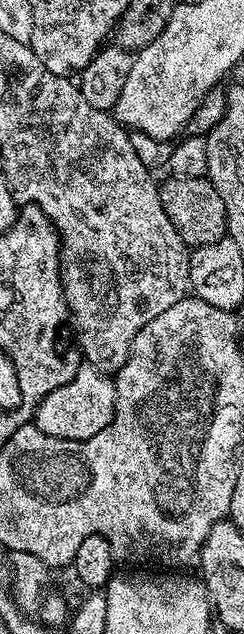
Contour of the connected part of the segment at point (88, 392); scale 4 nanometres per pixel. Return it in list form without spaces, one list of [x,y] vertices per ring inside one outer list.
[[[81,363],[80,369],[66,382],[66,386],[58,386],[58,390],[50,390],[46,398],[42,398],[34,408],[34,423],[42,434],[50,434],[54,438],[67,440],[85,440],[94,438],[98,430],[106,430],[114,418],[114,398],[116,397],[116,381],[109,373],[99,372],[91,364]]]

